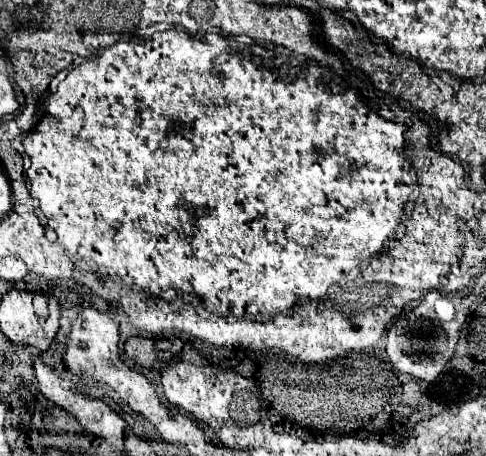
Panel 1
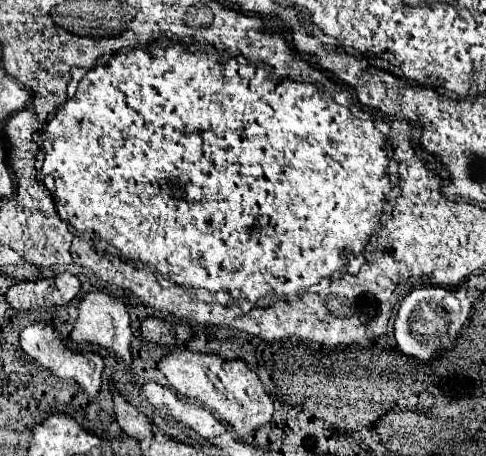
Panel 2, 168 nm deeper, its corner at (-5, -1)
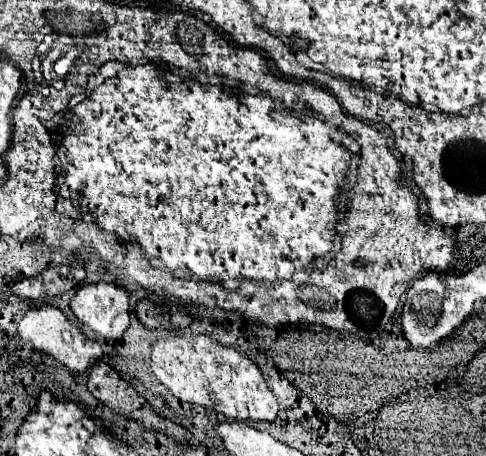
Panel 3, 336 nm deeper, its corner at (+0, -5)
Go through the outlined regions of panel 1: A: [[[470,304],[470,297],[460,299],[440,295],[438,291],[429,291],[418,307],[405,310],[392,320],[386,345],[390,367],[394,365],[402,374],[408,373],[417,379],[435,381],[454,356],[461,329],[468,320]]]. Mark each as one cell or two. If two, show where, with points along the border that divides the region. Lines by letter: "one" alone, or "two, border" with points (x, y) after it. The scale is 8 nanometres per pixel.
A: one

